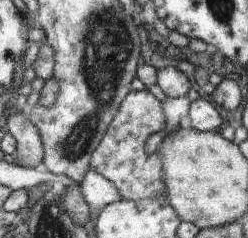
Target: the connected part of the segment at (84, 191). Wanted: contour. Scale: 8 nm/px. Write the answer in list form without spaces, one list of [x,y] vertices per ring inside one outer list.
[[[89,170],[80,184],[81,194],[88,201],[89,208],[96,217],[105,206],[121,199],[119,191],[111,180],[93,170]]]

